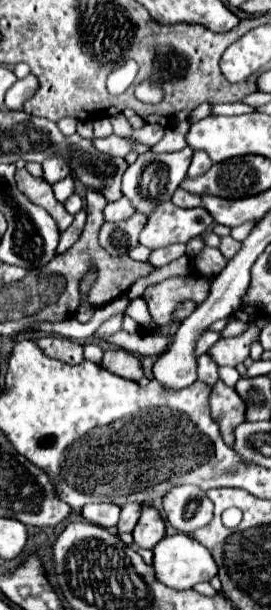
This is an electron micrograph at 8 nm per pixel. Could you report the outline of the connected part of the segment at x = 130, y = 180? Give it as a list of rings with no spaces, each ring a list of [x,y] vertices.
[[[184,147],[182,151],[176,151],[176,153],[164,153],[164,155],[158,155],[158,153],[142,153],[138,155],[136,163],[132,163],[126,173],[124,173],[124,179],[122,179],[122,193],[124,197],[130,199],[132,207],[136,209],[136,213],[142,213],[142,215],[150,215],[160,203],[164,201],[170,201],[174,191],[178,189],[178,185],[184,181],[186,177],[186,171],[188,171],[188,165],[190,165],[190,159],[192,159],[192,149],[190,147]]]

